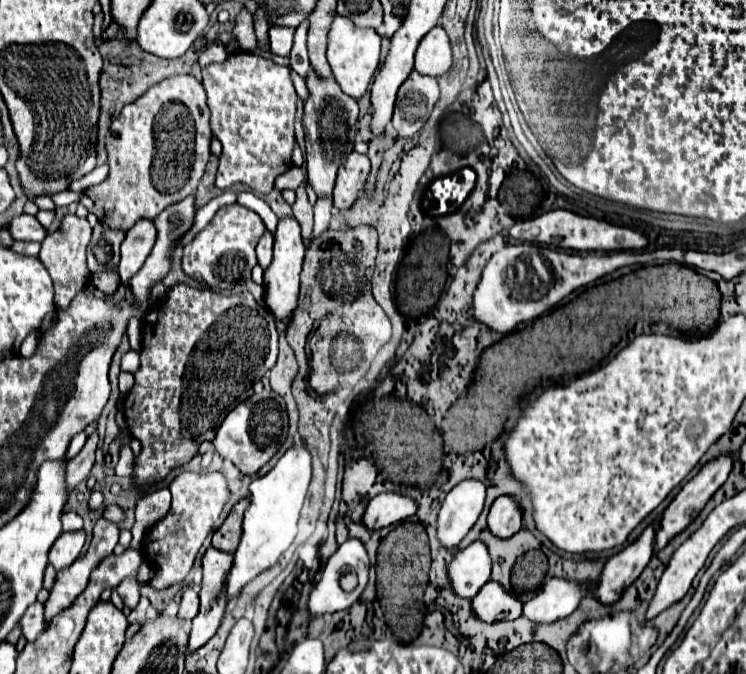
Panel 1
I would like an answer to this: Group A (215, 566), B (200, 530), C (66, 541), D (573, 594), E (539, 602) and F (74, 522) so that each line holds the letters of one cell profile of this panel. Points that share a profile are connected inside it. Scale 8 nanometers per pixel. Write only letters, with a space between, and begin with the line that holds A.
A
B
C
D E
F

